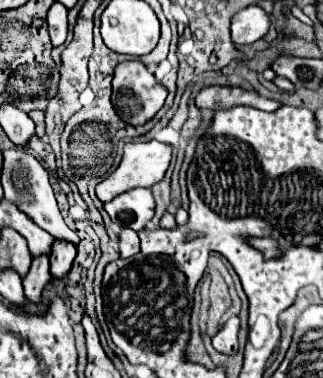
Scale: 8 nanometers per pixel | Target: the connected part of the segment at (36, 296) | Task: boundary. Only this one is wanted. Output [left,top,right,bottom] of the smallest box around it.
[23,257,51,303]

